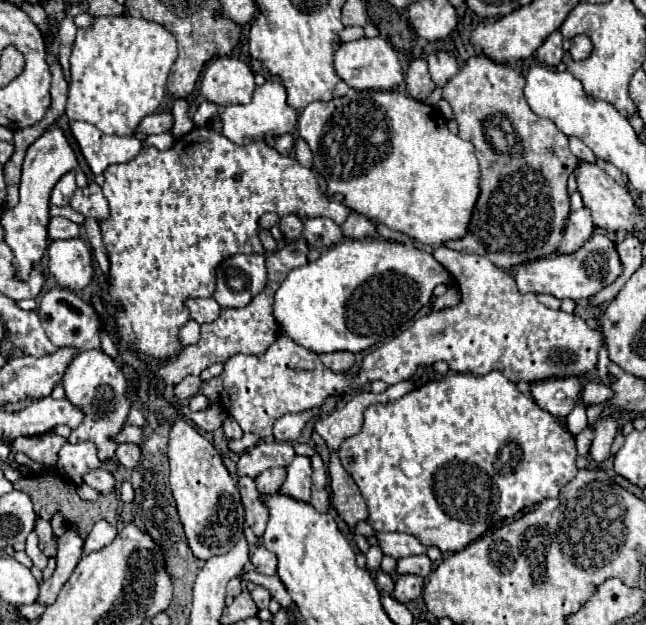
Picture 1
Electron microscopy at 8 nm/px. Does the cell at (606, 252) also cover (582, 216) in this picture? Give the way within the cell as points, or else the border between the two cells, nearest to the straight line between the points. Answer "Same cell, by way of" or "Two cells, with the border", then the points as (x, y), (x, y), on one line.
Two cells, with the border (557, 254), (579, 251), (580, 247), (583, 247), (584, 243), (597, 232)

